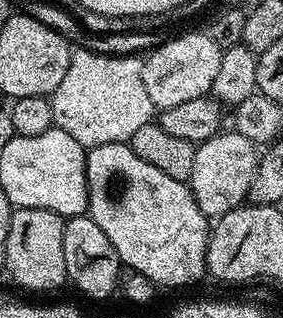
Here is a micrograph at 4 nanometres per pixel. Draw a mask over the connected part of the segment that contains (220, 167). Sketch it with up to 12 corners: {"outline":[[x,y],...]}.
{"outline":[[234,129],[198,144],[201,213],[244,206],[259,157]]}

